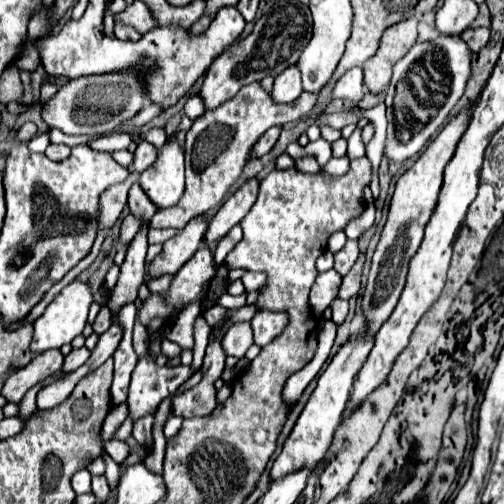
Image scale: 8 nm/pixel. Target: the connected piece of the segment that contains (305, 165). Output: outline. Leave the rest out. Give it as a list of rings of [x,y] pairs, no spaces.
[[[303,156],[303,158],[299,158],[299,160],[295,160],[295,168],[299,170],[299,172],[317,172],[319,170],[319,166],[317,166],[317,162],[311,158],[311,156]]]

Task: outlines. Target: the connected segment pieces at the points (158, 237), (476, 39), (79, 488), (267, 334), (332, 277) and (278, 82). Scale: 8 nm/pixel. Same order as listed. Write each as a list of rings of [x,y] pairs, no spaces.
[[[149,230],[149,244],[157,244],[157,242],[167,242],[169,238],[173,238],[177,234],[177,230]]]
[[[467,28],[461,38],[465,40],[465,44],[469,46],[471,52],[479,52],[487,40],[489,40],[489,28]]]
[[[81,470],[81,472],[75,472],[75,476],[73,476],[73,490],[77,492],[77,494],[87,494],[87,492],[91,492],[91,474],[89,474],[89,470]]]
[[[257,312],[251,320],[253,342],[259,348],[267,346],[275,336],[283,332],[285,324],[287,324],[287,318],[283,312]]]
[[[327,270],[327,272],[321,272],[317,276],[317,280],[311,288],[311,294],[309,294],[311,310],[317,318],[323,318],[323,312],[337,298],[339,286],[341,286],[341,276],[337,276],[335,270]]]
[[[289,66],[287,70],[283,70],[277,78],[275,78],[275,86],[273,86],[273,100],[275,102],[283,102],[289,104],[293,100],[297,100],[303,92],[301,86],[301,72],[297,66]]]

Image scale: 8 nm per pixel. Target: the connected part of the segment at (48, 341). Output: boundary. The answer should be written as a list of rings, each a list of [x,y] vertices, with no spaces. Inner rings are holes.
[[[71,282],[69,286],[65,286],[59,296],[47,306],[47,310],[43,312],[43,316],[39,316],[35,320],[35,336],[31,342],[33,354],[41,354],[45,350],[51,348],[61,348],[63,344],[71,344],[71,340],[75,336],[79,336],[87,324],[87,314],[89,314],[89,306],[95,302],[95,296],[89,288],[89,284],[85,282]]]

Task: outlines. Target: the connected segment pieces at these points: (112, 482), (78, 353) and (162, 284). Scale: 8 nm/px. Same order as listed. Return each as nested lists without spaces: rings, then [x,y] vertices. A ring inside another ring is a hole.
[[[105,454],[103,456],[107,460],[107,481],[112,491],[116,490],[119,481],[119,466]]]
[[[85,346],[83,348],[77,348],[77,350],[71,350],[71,354],[65,356],[65,362],[63,362],[61,372],[73,372],[73,370],[77,370],[79,366],[83,366],[87,362],[89,356],[91,356],[91,352]]]
[[[163,275],[159,278],[149,280],[149,285],[147,284],[147,286],[151,292],[165,296],[171,285],[172,278],[172,276]]]

